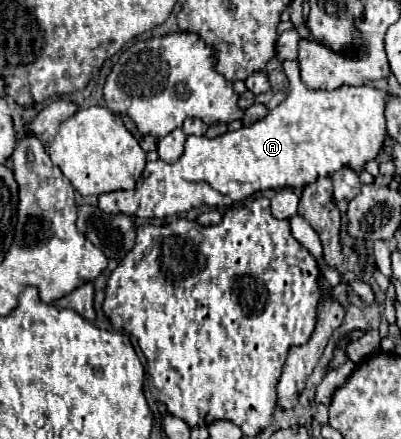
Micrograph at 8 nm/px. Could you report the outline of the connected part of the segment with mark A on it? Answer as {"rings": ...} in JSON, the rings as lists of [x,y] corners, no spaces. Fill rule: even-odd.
{"rings":[[[283,61],[285,75],[289,79],[289,95],[283,103],[279,103],[273,111],[267,113],[265,119],[241,127],[239,131],[229,131],[215,139],[205,135],[189,135],[185,143],[183,155],[175,163],[165,163],[161,159],[149,161],[145,167],[151,171],[143,173],[141,183],[129,191],[111,191],[99,195],[99,209],[105,213],[125,213],[129,217],[141,219],[163,219],[171,215],[185,213],[195,207],[227,207],[237,201],[251,197],[253,193],[267,189],[283,189],[283,187],[305,187],[317,177],[327,177],[335,173],[339,167],[349,165],[357,173],[363,171],[365,161],[375,159],[385,139],[385,95],[373,87],[351,87],[343,85],[333,91],[313,91],[299,77],[299,61]]]}

